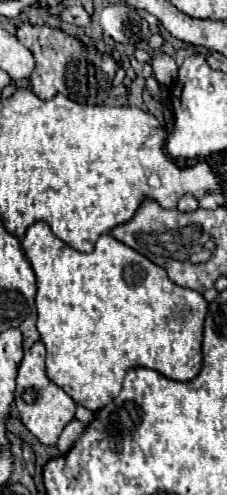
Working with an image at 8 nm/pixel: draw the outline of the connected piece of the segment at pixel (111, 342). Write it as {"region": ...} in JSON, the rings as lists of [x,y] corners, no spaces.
{"region":[[[35,222],[27,228],[21,248],[37,276],[37,330],[47,348],[47,376],[63,388],[75,404],[93,412],[101,410],[119,394],[125,372],[139,366],[151,368],[177,382],[193,380],[199,374],[203,362],[203,320],[207,314],[207,302],[199,292],[177,286],[167,278],[161,266],[115,240],[111,234],[103,234],[93,252],[83,254],[61,242],[45,222]]]}

